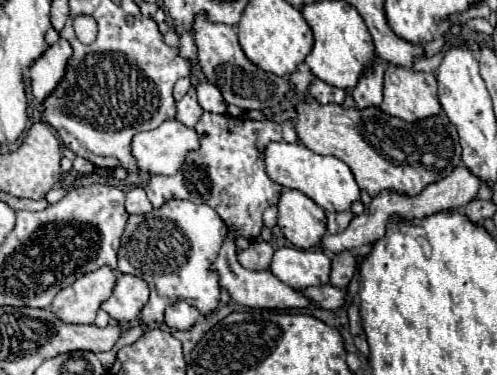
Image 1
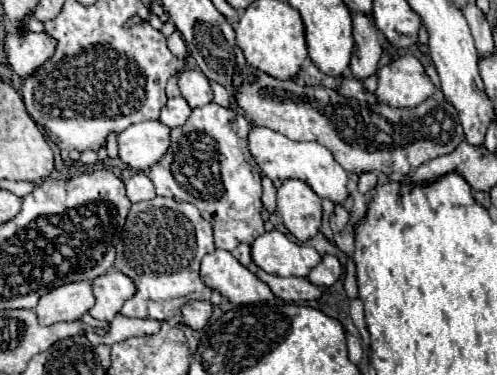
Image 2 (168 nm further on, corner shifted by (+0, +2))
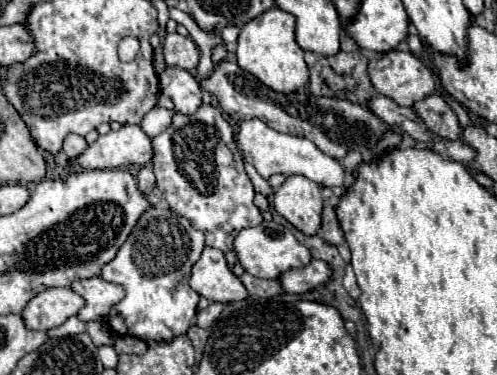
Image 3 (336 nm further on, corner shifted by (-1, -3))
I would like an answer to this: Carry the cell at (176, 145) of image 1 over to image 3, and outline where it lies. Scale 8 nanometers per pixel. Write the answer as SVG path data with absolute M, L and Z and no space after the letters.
M123 125L119 131L101 135L97 143L87 147L87 151L71 163L77 163L83 169L117 169L127 167L129 163L147 165L153 155L151 137L147 137L139 125Z

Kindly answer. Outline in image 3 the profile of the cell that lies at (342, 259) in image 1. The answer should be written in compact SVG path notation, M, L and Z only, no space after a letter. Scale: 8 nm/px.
M311 259L311 263L307 267L287 271L281 277L281 285L287 293L305 293L319 285L327 285L331 281L331 275L333 275L333 271L325 261Z

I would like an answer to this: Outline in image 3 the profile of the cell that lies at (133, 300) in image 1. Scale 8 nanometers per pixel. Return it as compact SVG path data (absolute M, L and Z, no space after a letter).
M101 277L79 279L71 283L71 289L87 301L85 307L79 311L79 319L83 321L105 319L111 307L115 307L123 299L123 287L103 281Z

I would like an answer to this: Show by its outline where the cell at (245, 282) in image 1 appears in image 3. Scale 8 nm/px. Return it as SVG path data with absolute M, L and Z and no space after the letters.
M205 247L201 259L193 265L189 285L211 303L231 303L249 297L241 279L227 267L225 255L211 247Z

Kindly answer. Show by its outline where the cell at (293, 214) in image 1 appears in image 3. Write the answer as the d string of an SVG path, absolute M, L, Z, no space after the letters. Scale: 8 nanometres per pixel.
M291 175L273 195L275 211L303 235L317 235L321 227L321 187L303 175Z

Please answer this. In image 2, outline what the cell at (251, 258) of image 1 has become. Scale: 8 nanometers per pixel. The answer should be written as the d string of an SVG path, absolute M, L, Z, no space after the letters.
M248 264L248 270L260 278L264 284L268 284L268 288L272 290L272 294L276 298L282 298L286 302L304 302L304 300L316 300L322 292L318 286L310 284L306 278L280 278L280 276L272 276L266 274L262 268L258 268L256 264Z

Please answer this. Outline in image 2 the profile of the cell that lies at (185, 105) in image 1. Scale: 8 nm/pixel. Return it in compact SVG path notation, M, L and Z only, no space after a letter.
M168 100L164 110L160 112L160 122L168 128L176 128L182 126L186 122L186 116L190 116L190 106L186 104L186 100Z

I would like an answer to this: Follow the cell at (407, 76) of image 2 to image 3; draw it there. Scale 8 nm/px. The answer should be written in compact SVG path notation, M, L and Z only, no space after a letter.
M395 49L395 51L385 53L383 59L373 59L369 63L369 75L371 75L371 83L379 95L389 97L397 105L403 105L403 107L413 107L413 103L435 93L433 73L413 53L407 53L407 51Z

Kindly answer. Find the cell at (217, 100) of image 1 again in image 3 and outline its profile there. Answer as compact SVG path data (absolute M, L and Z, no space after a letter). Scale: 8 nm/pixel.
M167 67L159 75L159 87L165 95L173 99L175 111L179 113L195 113L203 103L199 81L195 81L195 75L181 67Z

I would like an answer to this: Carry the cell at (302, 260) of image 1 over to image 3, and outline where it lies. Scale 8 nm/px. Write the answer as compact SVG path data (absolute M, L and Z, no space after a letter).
M265 221L259 227L243 229L235 239L233 251L237 253L239 263L245 267L245 271L255 277L261 277L261 279L279 279L283 273L287 273L291 269L301 269L301 267L309 265L309 261L311 261L309 249L305 245L301 245L287 227L283 227L275 221L271 221L271 223Z

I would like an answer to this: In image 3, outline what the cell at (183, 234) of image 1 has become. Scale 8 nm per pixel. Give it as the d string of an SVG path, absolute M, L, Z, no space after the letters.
M149 207L117 251L117 257L101 271L101 279L119 283L127 291L125 299L107 315L109 327L117 335L139 337L143 341L161 341L185 333L195 321L199 303L199 293L195 293L187 281L203 249L205 235L185 217L179 217L167 207Z

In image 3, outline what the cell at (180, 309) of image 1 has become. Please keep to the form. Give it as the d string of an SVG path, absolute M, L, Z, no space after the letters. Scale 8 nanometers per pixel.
M211 303L207 309L201 309L201 311L197 313L197 327L207 329L207 327L209 327L217 317L219 317L221 309L223 309L221 303Z

